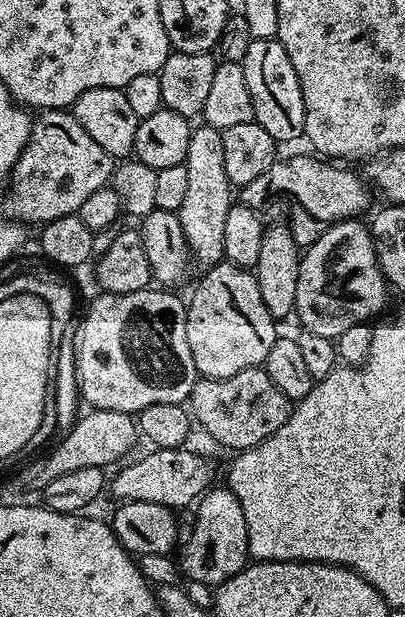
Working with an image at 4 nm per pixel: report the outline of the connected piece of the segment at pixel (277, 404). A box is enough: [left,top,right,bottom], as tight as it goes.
[188,366,292,450]

